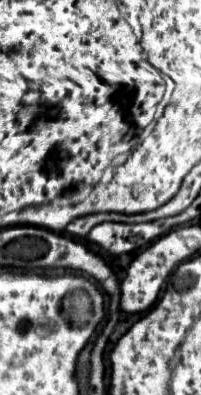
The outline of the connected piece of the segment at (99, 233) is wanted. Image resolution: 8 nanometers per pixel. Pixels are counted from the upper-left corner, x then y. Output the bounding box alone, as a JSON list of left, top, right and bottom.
[87,220,159,256]

